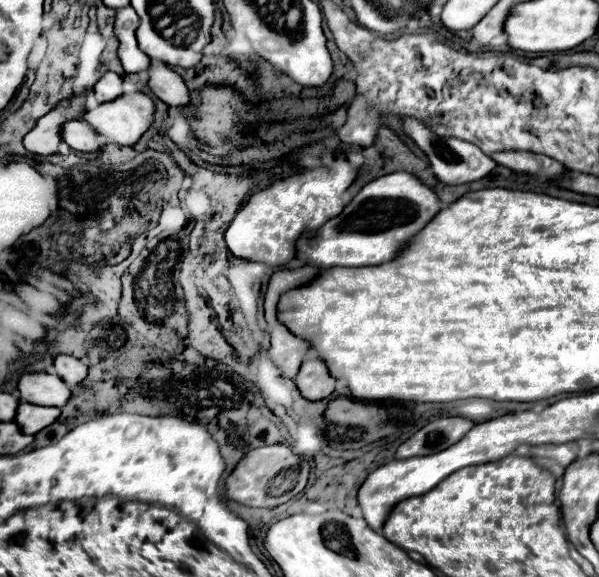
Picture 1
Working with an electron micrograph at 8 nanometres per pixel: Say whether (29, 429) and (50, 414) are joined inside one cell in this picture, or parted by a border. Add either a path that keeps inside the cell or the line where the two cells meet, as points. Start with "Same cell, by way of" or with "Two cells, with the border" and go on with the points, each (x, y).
Same cell, by way of (39, 422)

